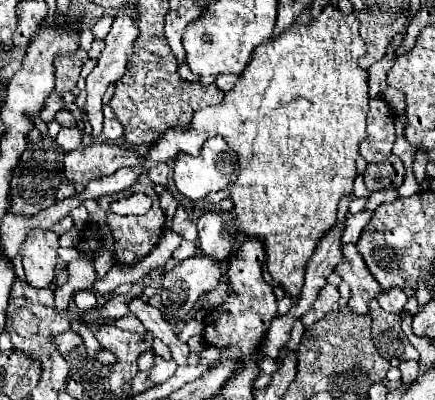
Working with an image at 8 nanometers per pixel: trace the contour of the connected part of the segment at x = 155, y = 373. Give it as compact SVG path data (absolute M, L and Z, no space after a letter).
M155 354L155 362L153 362L151 370L149 370L149 380L151 380L153 384L165 382L169 376L173 376L175 368L177 368L175 360L169 360L169 362L167 362L167 360L163 360L161 356L157 356L157 354Z

